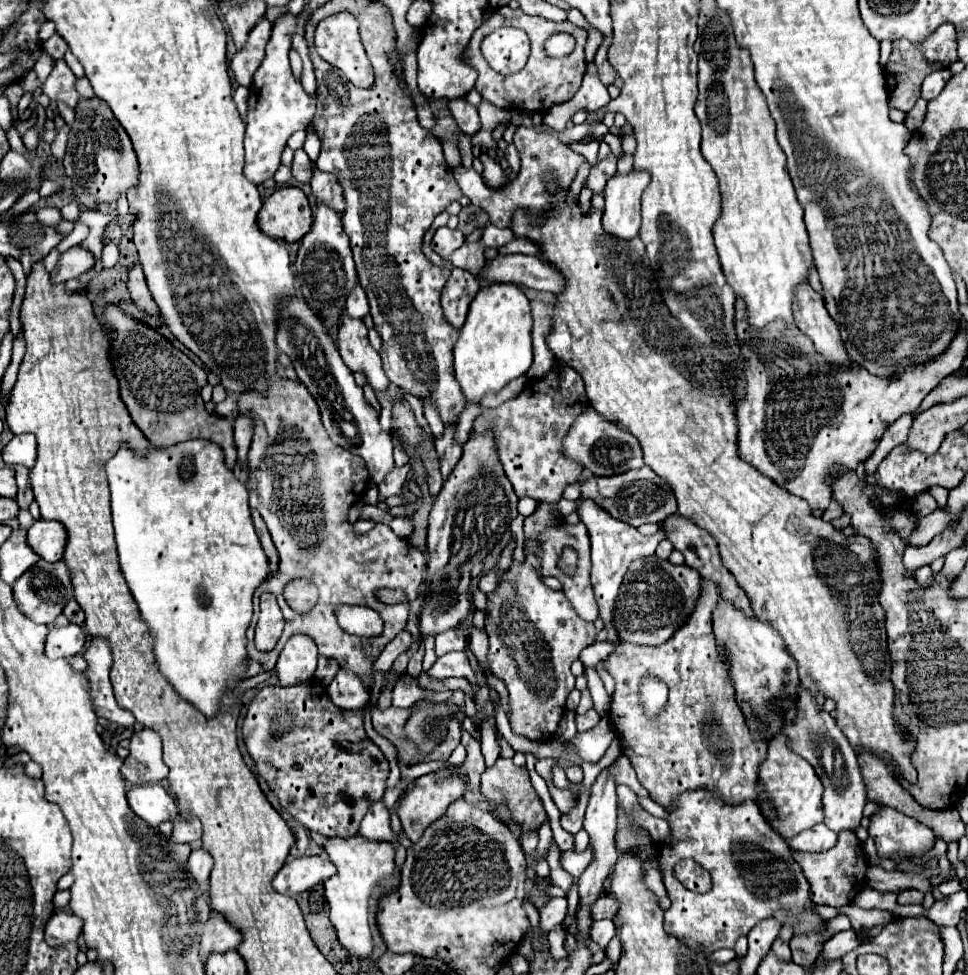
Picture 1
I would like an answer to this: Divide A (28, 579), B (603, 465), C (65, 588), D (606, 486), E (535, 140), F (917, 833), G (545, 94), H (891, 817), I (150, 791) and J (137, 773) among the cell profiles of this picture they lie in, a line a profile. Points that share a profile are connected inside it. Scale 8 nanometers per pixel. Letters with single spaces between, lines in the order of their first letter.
A C
B
D
E
F H
G
I
J

